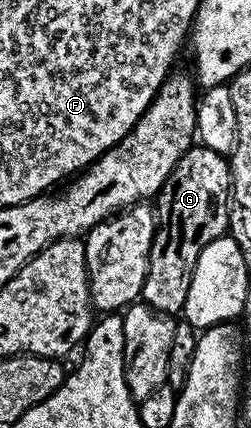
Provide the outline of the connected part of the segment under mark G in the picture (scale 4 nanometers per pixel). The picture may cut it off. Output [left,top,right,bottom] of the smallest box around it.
[140,144,232,316]

